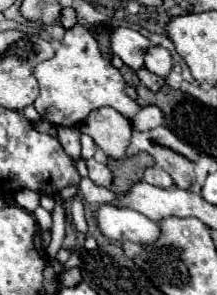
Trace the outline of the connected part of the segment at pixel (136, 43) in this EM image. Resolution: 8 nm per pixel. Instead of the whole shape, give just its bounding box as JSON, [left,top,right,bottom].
[110,27,152,69]

